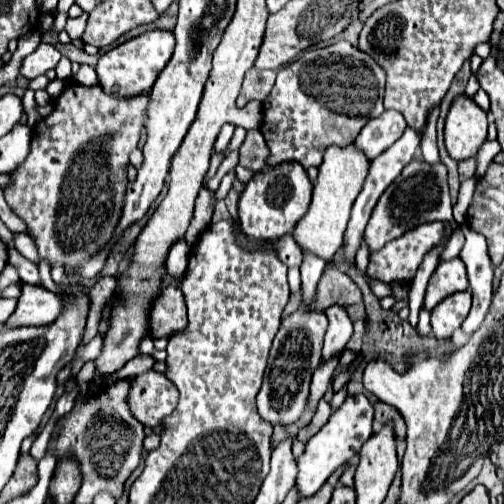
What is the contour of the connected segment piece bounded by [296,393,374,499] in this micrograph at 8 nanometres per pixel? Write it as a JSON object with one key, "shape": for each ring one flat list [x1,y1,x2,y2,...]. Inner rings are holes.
{"shape":[[362,393,346,397,344,405,330,415,328,423,314,437,310,437,310,441,304,447,304,453,296,459,298,463,296,489,300,499,312,497,338,467,346,465,350,459,358,455,362,445,372,435,372,419,374,419,374,407]]}

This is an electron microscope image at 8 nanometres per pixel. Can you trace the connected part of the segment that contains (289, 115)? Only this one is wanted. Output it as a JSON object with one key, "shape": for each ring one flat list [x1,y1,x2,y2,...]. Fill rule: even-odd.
{"shape":[[338,41,324,49,306,51,302,57,298,57,294,63,282,67,278,71,276,83,270,91,270,95,262,103,262,125,260,133,266,139,266,145,270,149,270,155,266,159,266,165,274,167,284,161,296,161,304,169,318,167,322,163,324,149,332,143,336,145,348,145,356,139,360,129,374,117,378,117,384,97,384,69,368,57,368,53,362,53,358,47,350,45,348,41]]}

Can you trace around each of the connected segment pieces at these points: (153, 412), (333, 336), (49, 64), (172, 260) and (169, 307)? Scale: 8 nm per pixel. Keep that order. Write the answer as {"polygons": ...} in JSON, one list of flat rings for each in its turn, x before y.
{"polygons":[[[148,371,134,375,130,381,130,413,144,423,144,427,156,427,164,415,176,407,176,387,164,377,164,373]],[[334,305,332,309,326,309,326,317,328,317,330,325,328,325,328,331,326,331,326,337,324,337,322,363,340,355,344,351,346,343,352,337,352,321,348,319,344,307]],[[40,43,38,49,34,53,30,53,24,61,22,61,22,67,20,67,20,73,26,77,26,79,34,79,38,75,44,75,46,71,54,69,60,61,60,51,54,47,54,45,48,45,48,43]],[[178,241,172,245,170,253,168,253,168,261,166,261,166,267,168,267,168,273,172,279,180,279,186,271,186,263,188,263,188,253,190,253,190,247,186,245,186,241]],[[166,287,154,301,150,311,150,333,152,337,170,337,188,323,184,295,178,287]]]}

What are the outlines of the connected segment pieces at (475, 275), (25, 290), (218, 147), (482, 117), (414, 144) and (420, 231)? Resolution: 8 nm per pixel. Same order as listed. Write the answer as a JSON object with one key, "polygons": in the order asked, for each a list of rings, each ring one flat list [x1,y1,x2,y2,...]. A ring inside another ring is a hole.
{"polygons":[[[464,223,464,237,466,243,460,251,460,259,466,265,468,281,470,281,470,293,472,293,472,309,462,323,462,333,468,339,484,321,490,301,492,301,492,261,488,257,488,247,484,237,468,229]],[[20,281,18,307,6,321,6,327,16,329,16,327,48,325,60,315,62,303,64,303,64,295]],[[224,125,224,127,220,129,220,135,218,135,216,145,214,145,214,151,216,151,216,153,224,153,224,151,226,151,226,147,228,147,228,143,230,143,230,139,232,139,234,129,236,129,234,125]],[[466,95,456,97,448,111,444,127,444,143,448,155,456,161,476,157,480,145,486,141,486,135,488,135,486,111,482,111]],[[406,127,404,135,402,135,388,151,384,151,384,153,380,153,376,159,372,159,370,173,368,173,368,177,366,177,366,181,364,181,364,187,362,187,362,191,360,191,360,195,358,195,358,199,356,199,356,203,354,203,354,207,352,207,352,217,350,217,346,235,344,235,344,237,346,237,344,241,346,241,346,259,348,259,348,261,352,261,354,255,356,255,356,245,360,245,360,237,364,235,366,223,368,223,368,219,370,219,370,215,372,215,372,209,374,209,376,201,378,201,380,195,386,191,386,187,402,173,402,169,414,159,418,147,420,147,420,133,418,133,416,129,412,129,412,127]],[[436,221,436,223,424,223,424,225,418,225,410,231,406,231,402,237,386,243,380,251,376,253,370,253,370,261,368,261,368,269,366,269,366,275,370,279,376,279,376,281,382,281,382,283,396,283,396,281,412,281,424,255,428,251,432,251,436,245,444,243,450,239,450,233,446,233,446,227,444,223]]]}

